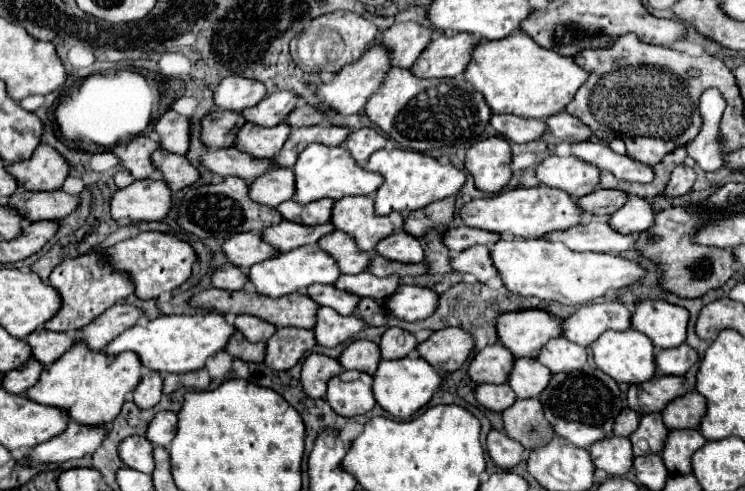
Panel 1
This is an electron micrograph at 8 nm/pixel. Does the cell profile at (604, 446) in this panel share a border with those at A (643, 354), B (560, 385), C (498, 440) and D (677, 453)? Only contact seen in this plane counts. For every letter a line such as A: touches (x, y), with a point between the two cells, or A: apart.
A: apart
B: touches (600, 439)
C: apart
D: apart

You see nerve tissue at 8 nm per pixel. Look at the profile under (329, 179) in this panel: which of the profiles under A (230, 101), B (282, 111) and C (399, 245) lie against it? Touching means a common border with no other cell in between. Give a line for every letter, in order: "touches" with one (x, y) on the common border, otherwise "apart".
A: apart
B: apart
C: apart

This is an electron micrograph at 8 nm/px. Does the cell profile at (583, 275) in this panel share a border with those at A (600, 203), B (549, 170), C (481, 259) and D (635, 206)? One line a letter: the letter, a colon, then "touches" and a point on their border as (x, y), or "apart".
A: apart
B: apart
C: touches (491, 260)
D: apart

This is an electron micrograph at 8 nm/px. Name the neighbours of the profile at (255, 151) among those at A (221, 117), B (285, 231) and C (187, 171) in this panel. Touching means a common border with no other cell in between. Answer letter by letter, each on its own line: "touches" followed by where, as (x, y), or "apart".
A: touches (236, 133)
B: apart
C: apart

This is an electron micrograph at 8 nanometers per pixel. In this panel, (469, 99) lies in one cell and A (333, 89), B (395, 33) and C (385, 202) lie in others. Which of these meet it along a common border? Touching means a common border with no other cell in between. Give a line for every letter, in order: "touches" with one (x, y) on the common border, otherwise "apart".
A: touches (376, 89)
B: touches (400, 67)
C: touches (409, 149)

